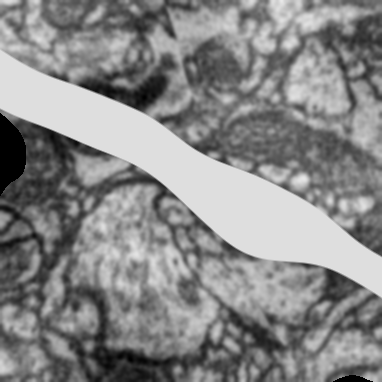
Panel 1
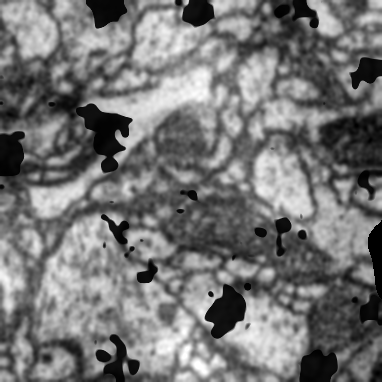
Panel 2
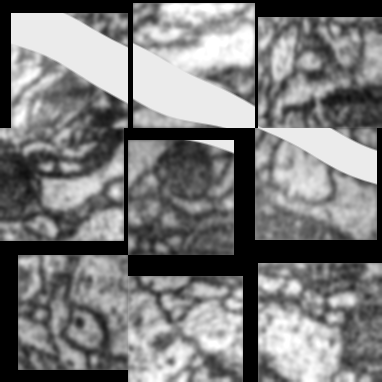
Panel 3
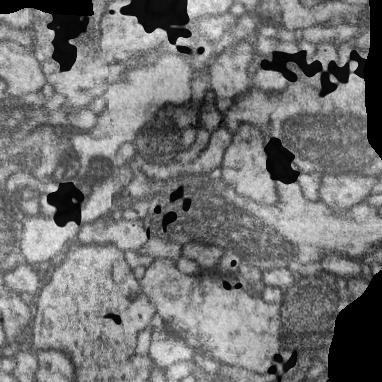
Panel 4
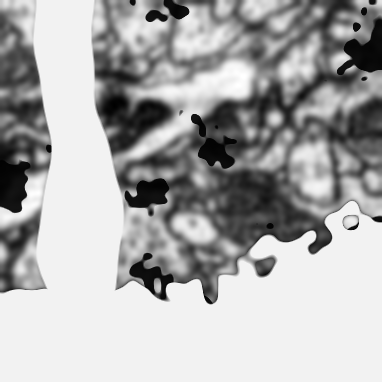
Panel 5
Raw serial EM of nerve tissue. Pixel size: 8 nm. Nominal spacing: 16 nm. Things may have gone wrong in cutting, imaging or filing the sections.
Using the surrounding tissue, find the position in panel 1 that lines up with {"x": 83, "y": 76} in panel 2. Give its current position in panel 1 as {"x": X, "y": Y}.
{"x": 152, "y": 4}

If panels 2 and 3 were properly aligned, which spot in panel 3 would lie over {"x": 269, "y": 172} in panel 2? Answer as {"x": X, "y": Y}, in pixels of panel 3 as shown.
{"x": 290, "y": 153}

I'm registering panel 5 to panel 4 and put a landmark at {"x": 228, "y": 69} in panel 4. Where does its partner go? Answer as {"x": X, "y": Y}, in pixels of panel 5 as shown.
{"x": 294, "y": 63}

